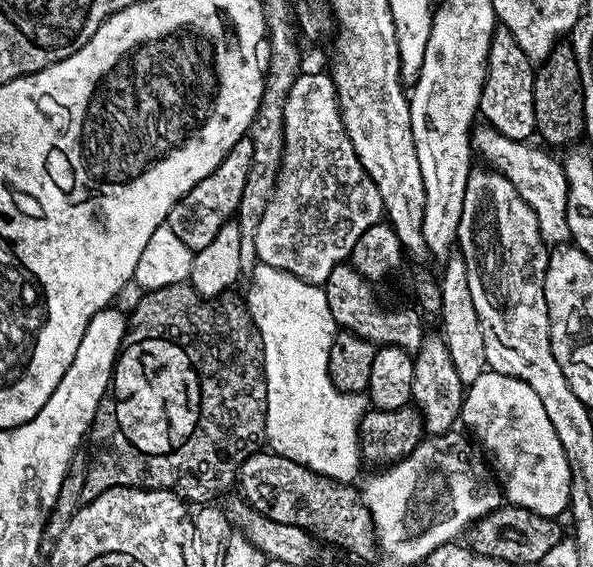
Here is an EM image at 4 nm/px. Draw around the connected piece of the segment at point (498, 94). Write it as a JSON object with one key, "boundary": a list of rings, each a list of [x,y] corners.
{"boundary":[[[495,27],[488,46],[486,81],[480,94],[478,111],[487,125],[499,131],[504,138],[513,140],[531,139],[536,132],[536,110],[534,109],[535,65],[520,50],[520,44],[507,28]]]}

